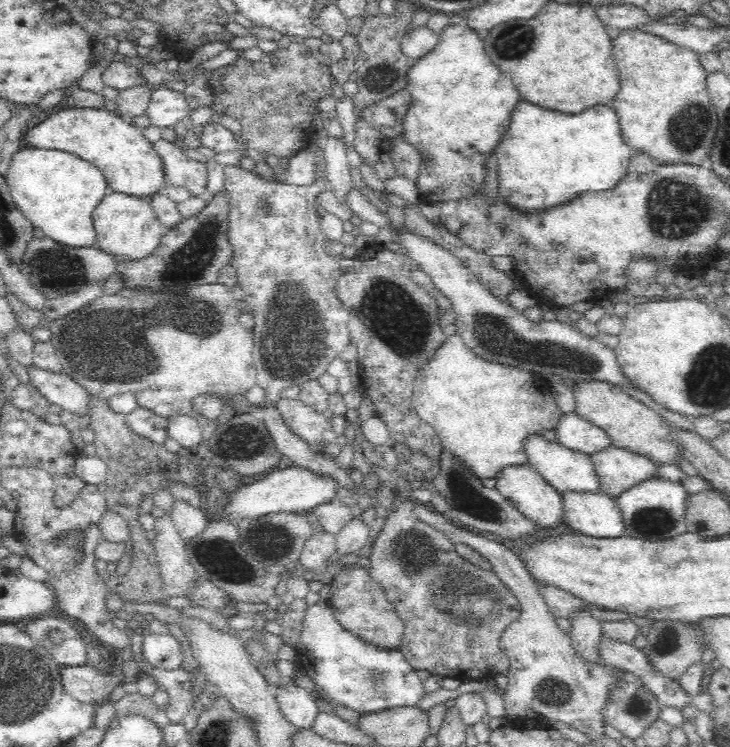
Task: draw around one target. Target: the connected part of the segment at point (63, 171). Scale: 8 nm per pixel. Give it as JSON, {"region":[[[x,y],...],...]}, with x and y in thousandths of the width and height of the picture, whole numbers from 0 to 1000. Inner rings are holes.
{"region":[[[36,195],[22,202],[7,241],[30,286],[82,327],[123,332],[133,324],[126,286],[149,254],[141,232],[95,203]]]}

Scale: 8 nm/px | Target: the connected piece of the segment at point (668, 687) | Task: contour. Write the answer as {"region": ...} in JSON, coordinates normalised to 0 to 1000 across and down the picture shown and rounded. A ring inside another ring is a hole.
{"region":[[[826,854],[821,873],[829,890],[838,889],[866,900],[888,924],[901,933],[905,944],[926,948],[926,950],[937,950],[940,945],[951,944],[949,932],[934,921],[932,912],[901,898],[889,886],[889,881],[884,878],[879,869]]]}

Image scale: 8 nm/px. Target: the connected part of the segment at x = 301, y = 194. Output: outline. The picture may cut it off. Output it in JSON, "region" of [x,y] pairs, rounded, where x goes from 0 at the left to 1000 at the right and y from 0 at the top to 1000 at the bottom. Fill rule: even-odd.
{"region":[[[440,183],[432,193],[433,236],[427,246],[408,249],[404,246],[382,245],[368,241],[360,230],[336,229],[321,220],[307,221],[308,266],[311,270],[312,308],[310,319],[316,332],[315,356],[325,364],[325,380],[334,395],[334,402],[345,416],[351,428],[351,439],[345,439],[348,450],[347,483],[352,495],[352,515],[360,522],[360,544],[355,553],[367,578],[373,582],[381,602],[395,610],[401,621],[425,628],[434,633],[452,633],[471,653],[488,653],[482,649],[478,632],[468,628],[458,613],[447,614],[441,605],[433,604],[408,582],[400,580],[395,569],[378,548],[378,538],[385,533],[385,525],[393,517],[410,515],[422,507],[436,507],[451,486],[466,477],[474,463],[479,461],[481,447],[475,438],[479,416],[463,403],[459,396],[462,375],[471,363],[463,355],[466,344],[447,339],[445,327],[449,324],[436,305],[437,286],[430,273],[433,262],[452,252],[448,240],[448,218],[444,205],[445,190]],[[356,266],[370,269],[370,284],[360,284],[352,276]]]}

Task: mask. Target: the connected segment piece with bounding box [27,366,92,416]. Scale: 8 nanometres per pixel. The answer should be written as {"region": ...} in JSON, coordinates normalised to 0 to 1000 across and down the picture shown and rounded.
{"region":[[[48,490],[38,493],[40,515],[45,515],[71,541],[107,557],[118,557],[123,549],[126,529],[99,505],[82,498],[74,501]]]}

